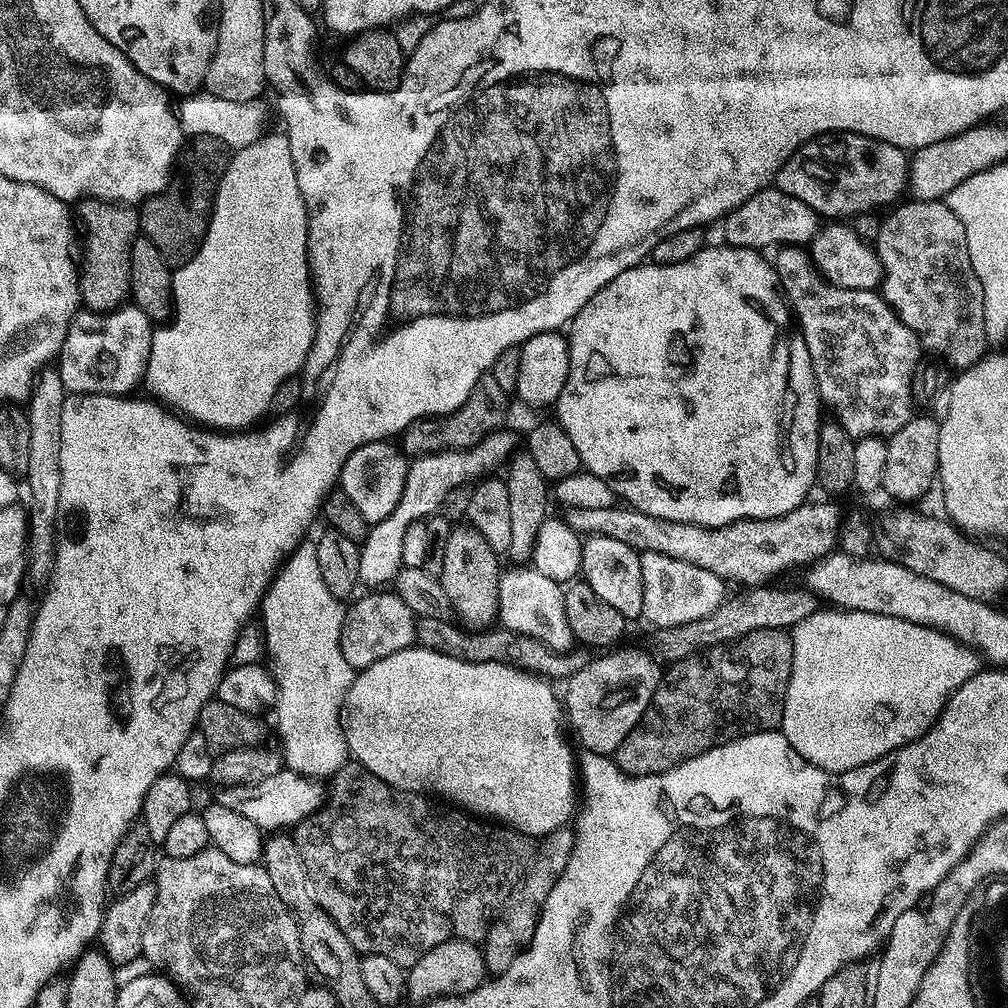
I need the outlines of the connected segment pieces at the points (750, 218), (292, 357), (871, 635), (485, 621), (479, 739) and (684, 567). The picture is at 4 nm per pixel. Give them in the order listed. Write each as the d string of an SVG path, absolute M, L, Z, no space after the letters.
M769 186L755 192L742 206L723 217L724 224L723 243L734 248L755 248L768 250L771 244L775 246L804 246L816 237L822 227L821 217L813 208L806 206L806 202L798 202L790 194L780 188Z
M283 131L263 134L245 148L235 149L228 161L228 168L218 178L216 199L212 201L212 216L208 219L208 229L200 248L190 258L190 262L179 265L172 273L172 298L174 319L167 326L153 331L150 358L144 371L143 383L153 397L173 406L179 413L202 426L214 430L244 430L255 425L260 415L271 409L277 388L284 381L291 380L303 369L312 349L312 339L316 333L314 317L314 293L312 278L308 270L308 211L302 194L298 190L296 167L290 154L290 142Z
M821 610L810 614L810 618L806 618L801 624L797 624L795 628L791 629L792 673L790 674L790 682L784 699L784 717L780 723L780 728L784 737L790 742L792 749L806 763L818 766L827 772L845 772L846 770L854 770L858 766L866 766L866 762L881 760L886 754L898 750L904 744L914 742L922 734L926 734L931 730L932 725L940 717L940 712L948 705L948 699L960 689L962 682L966 682L978 671L982 660L971 648L953 640L951 636L938 631L937 628L927 628L902 618L872 614L870 612L830 611L832 612Z
M471 526L453 527L446 538L446 550L442 558L442 574L439 582L446 590L451 611L455 619L468 630L488 630L497 623L500 614L500 568L501 557Z
M419 646L403 648L374 662L368 668L359 669L353 675L346 701L344 737L348 743L351 759L355 763L366 766L366 770L370 770L370 774L382 778L390 786L401 788L407 792L419 792L432 798L439 798L469 814L515 828L516 831L523 832L529 838L543 838L569 823L574 814L572 794L576 794L578 790L578 774L574 769L574 752L572 756L571 750L568 749L560 734L562 704L557 693L556 696L552 693L551 687L553 688L553 685L547 679L537 678L518 668L512 668L509 664L499 664L498 662L471 664L465 660L450 658L446 654L432 652L428 648Z
M657 552L640 553L642 566L642 610L640 616L652 623L653 629L682 626L686 622L694 622L698 618L706 618L726 599L725 581L720 580L710 570L702 570L702 566L690 566L690 562L678 562L678 558L670 558Z

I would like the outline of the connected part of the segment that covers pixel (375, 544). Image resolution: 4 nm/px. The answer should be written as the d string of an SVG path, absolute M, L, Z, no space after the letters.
M507 431L492 432L486 439L478 441L472 448L450 448L447 452L435 452L429 456L417 456L408 465L406 486L402 490L402 498L398 498L398 506L384 520L371 525L368 536L360 545L358 558L358 574L360 584L372 590L389 585L395 574L402 567L402 538L404 531L415 520L425 518L441 511L440 503L455 488L463 484L471 485L481 478L487 477L496 467L503 465L513 455L512 440Z

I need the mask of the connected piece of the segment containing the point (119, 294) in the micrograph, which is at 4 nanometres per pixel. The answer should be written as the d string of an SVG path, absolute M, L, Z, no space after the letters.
M85 198L79 201L78 216L88 227L88 241L82 244L82 273L80 298L90 312L115 312L129 299L130 254L140 231L140 213L127 204L114 204L111 200Z

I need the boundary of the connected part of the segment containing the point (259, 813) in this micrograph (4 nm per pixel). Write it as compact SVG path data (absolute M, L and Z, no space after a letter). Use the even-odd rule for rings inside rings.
M281 770L270 772L262 782L251 785L246 791L245 785L234 784L223 787L217 796L215 803L234 810L234 814L242 814L242 818L250 818L254 826L262 830L292 830L302 823L307 816L313 816L318 809L324 807L326 788L319 779L311 776L303 776L298 772ZM244 792L248 792L244 796Z

